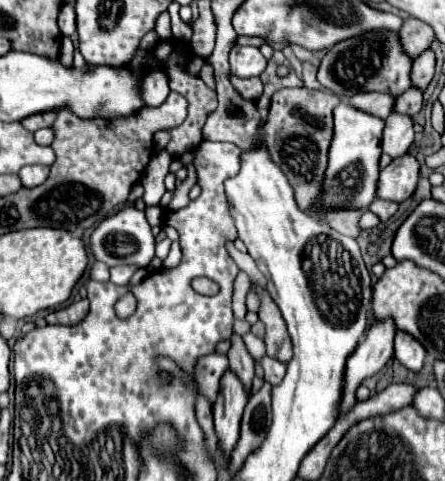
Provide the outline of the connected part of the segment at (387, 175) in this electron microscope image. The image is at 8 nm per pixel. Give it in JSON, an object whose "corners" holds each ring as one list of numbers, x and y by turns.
{"corners":[[402,155,394,159,386,169,380,171,378,181,378,199,402,203,412,197,418,183,418,161,412,155]]}

